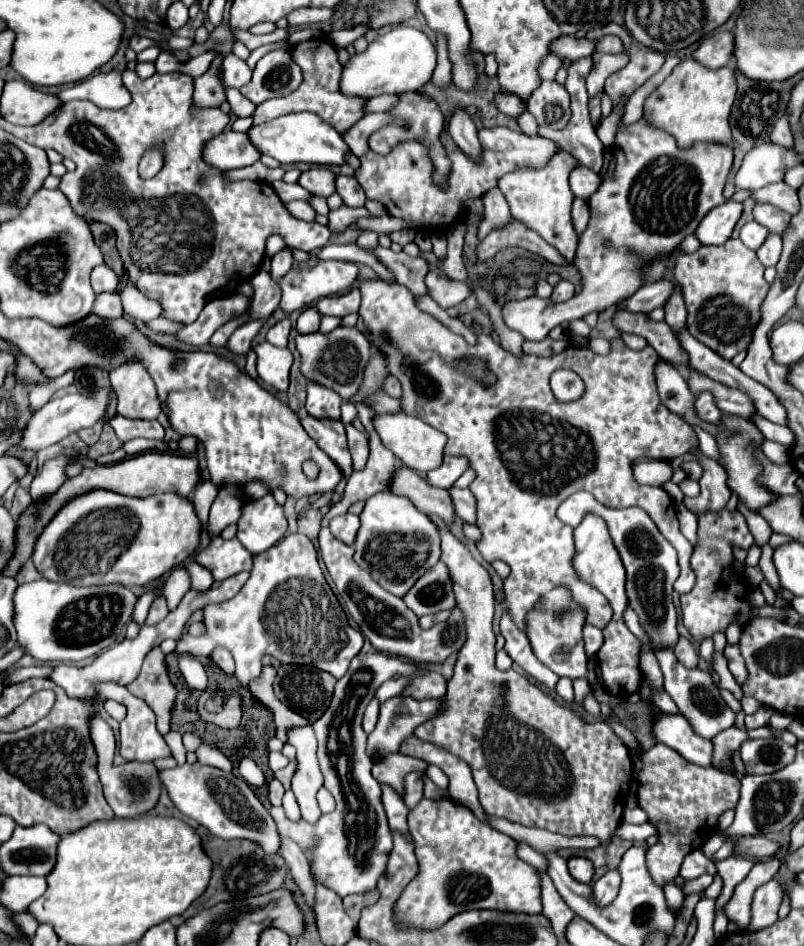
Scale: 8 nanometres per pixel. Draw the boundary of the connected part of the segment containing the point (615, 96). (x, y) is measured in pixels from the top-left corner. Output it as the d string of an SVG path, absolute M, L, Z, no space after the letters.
M641 46L631 54L631 60L625 68L607 78L605 92L611 96L613 104L617 104L623 94L629 98L649 76L653 76L663 66L663 62L665 56L657 54L655 50L645 50L645 46Z

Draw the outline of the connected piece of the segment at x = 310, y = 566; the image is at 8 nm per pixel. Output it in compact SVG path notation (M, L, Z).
M289 534L281 542L277 542L273 548L269 548L265 554L259 554L253 558L253 570L251 578L245 582L243 590L221 604L207 606L205 610L205 626L207 632L199 638L182 637L177 641L177 654L191 654L191 656L207 656L209 652L215 650L215 646L227 648L235 660L235 676L243 688L249 688L251 682L259 678L262 671L263 654L271 654L279 658L279 662L285 664L313 664L335 678L341 678L345 670L349 668L349 662L353 656L359 654L363 648L363 634L353 630L347 622L347 616L331 592L329 584L323 578L319 560L317 560L317 550L313 542L303 536L303 534Z

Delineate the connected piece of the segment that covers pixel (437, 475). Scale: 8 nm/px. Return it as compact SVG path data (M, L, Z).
M445 456L443 464L437 470L427 472L427 482L431 486L437 488L449 488L455 484L455 480L467 470L467 462L465 458L453 458L453 456Z

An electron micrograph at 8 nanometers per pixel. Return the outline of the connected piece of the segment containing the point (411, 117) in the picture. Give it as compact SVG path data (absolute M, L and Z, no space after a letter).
M403 92L403 94L397 94L397 98L399 98L397 104L391 110L387 110L387 114L393 116L393 122L385 124L383 128L379 128L377 132L371 134L369 148L375 150L377 154L387 154L401 140L409 140L409 138L417 138L417 136L425 138L431 146L429 156L433 158L433 164L435 164L435 170L437 170L437 182L443 184L445 176L449 172L449 160L445 156L445 150L441 150L441 142L439 142L439 134L443 130L443 120L445 120L439 106L419 92Z

